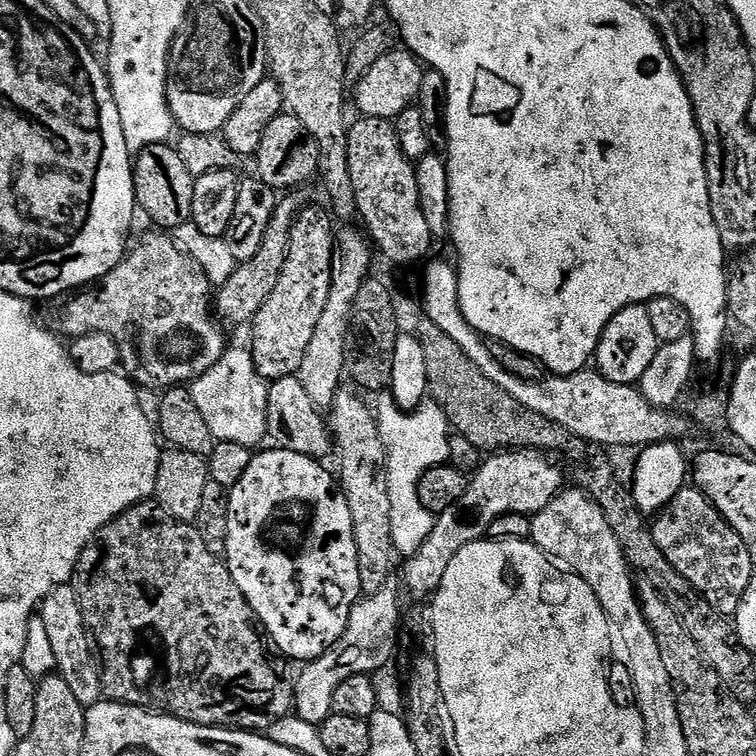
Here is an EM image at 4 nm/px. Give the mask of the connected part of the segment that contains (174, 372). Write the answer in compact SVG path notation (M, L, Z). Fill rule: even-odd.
M156 235L160 236L152 236L142 241L136 249L133 247L120 264L114 266L114 270L91 287L85 286L63 298L47 301L43 305L42 324L49 332L64 338L85 336L91 332L101 332L114 338L120 351L120 364L133 384L141 389L167 390L187 385L206 374L206 370L210 370L224 356L226 343L224 332L216 325L217 317L210 307L214 296L212 281L189 260L187 252L178 247L171 235Z

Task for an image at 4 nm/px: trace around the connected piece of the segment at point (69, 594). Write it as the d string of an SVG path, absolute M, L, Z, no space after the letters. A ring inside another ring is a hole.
M71 583L59 584L40 605L38 618L45 624L51 649L54 650L55 671L68 683L74 698L78 698L78 702L85 706L99 704L102 699L101 669L94 655L94 644L85 625L82 606L75 587Z

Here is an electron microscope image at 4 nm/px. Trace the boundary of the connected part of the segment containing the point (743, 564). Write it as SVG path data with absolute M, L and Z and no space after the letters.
M695 486L682 487L668 505L655 513L650 527L658 550L666 554L670 566L674 566L710 606L725 614L735 614L754 574L754 553L747 549L746 542L724 520L707 494Z

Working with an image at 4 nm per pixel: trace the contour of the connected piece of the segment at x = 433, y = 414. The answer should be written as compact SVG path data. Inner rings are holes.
M390 390L381 391L374 402L376 425L379 426L379 436L386 454L386 488L390 501L391 536L397 541L399 549L408 550L419 547L429 537L430 530L435 524L435 515L426 511L417 496L418 482L425 476L426 470L435 468L449 461L449 442L452 437L452 427L445 416L445 412L433 400L425 400L419 407L405 410L400 407Z

